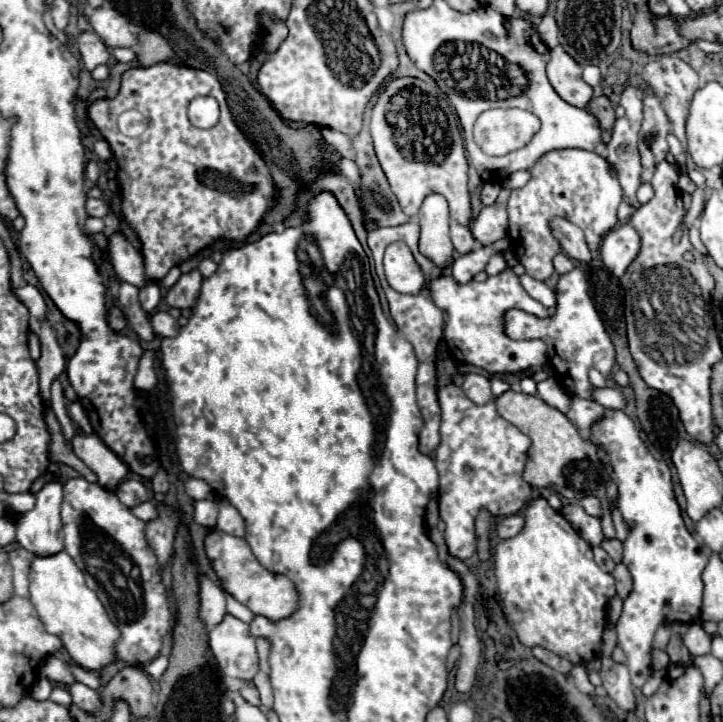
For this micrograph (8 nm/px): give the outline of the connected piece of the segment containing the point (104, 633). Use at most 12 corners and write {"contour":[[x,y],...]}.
{"contour":[[65,551],[35,557],[29,593],[77,665],[115,663],[121,633]]}

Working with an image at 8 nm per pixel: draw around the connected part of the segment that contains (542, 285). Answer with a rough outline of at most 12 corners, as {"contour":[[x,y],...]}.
{"contour":[[521,275],[525,291],[545,307],[555,307],[555,293],[545,281]]}

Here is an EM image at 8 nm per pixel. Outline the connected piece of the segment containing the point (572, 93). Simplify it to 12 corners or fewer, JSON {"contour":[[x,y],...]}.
{"contour":[[551,49],[547,77],[561,99],[587,107],[593,89],[581,67]]}

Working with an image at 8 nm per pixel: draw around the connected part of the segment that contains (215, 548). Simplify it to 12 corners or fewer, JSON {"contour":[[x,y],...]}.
{"contour":[[213,529],[205,553],[223,591],[281,621],[299,595],[243,537]]}

